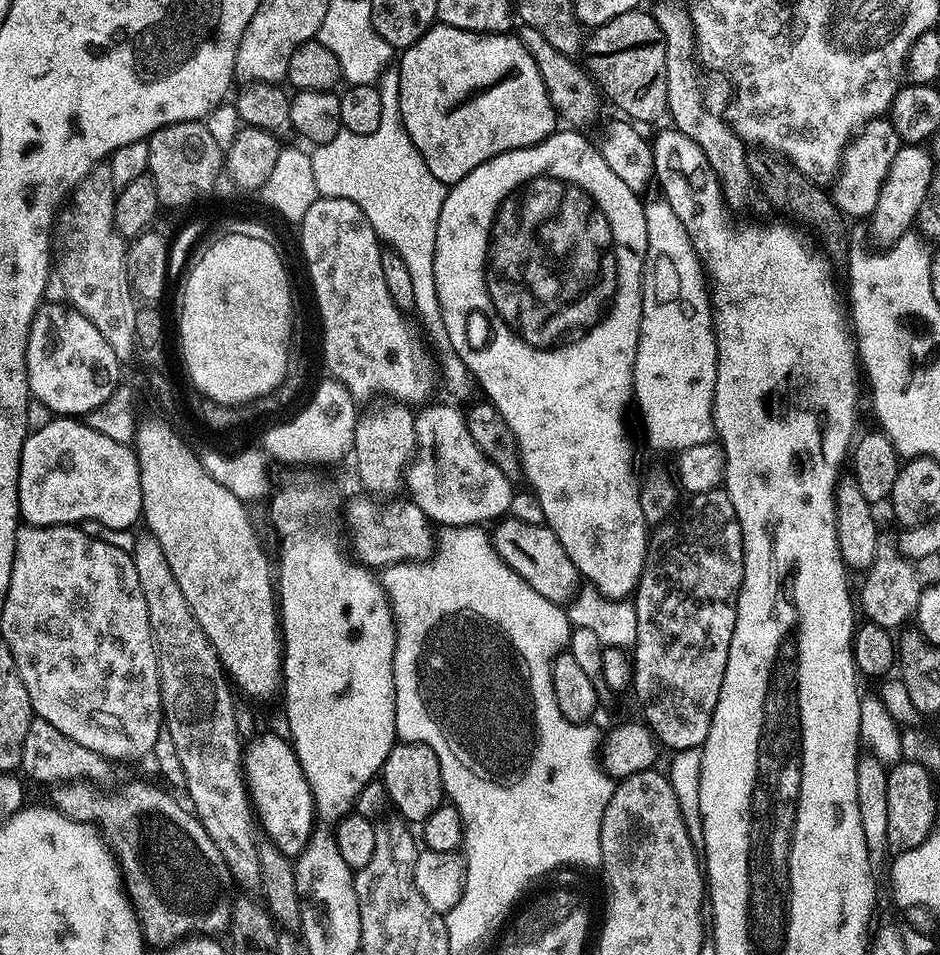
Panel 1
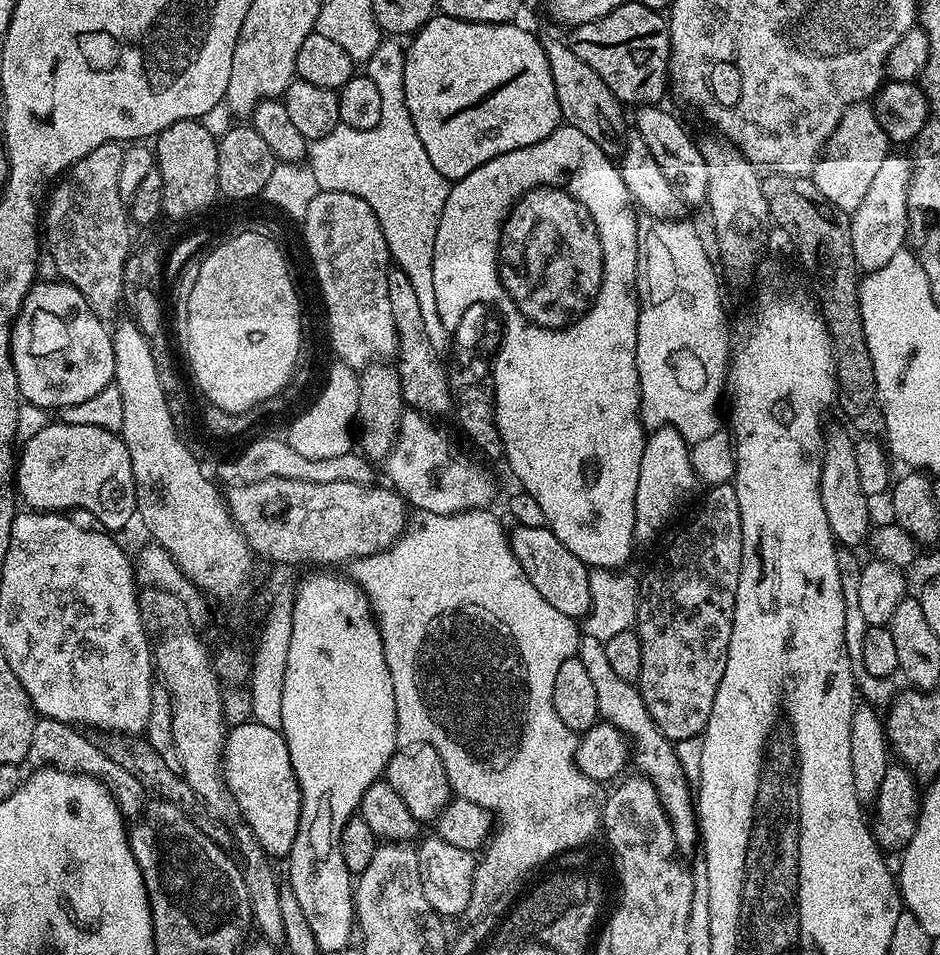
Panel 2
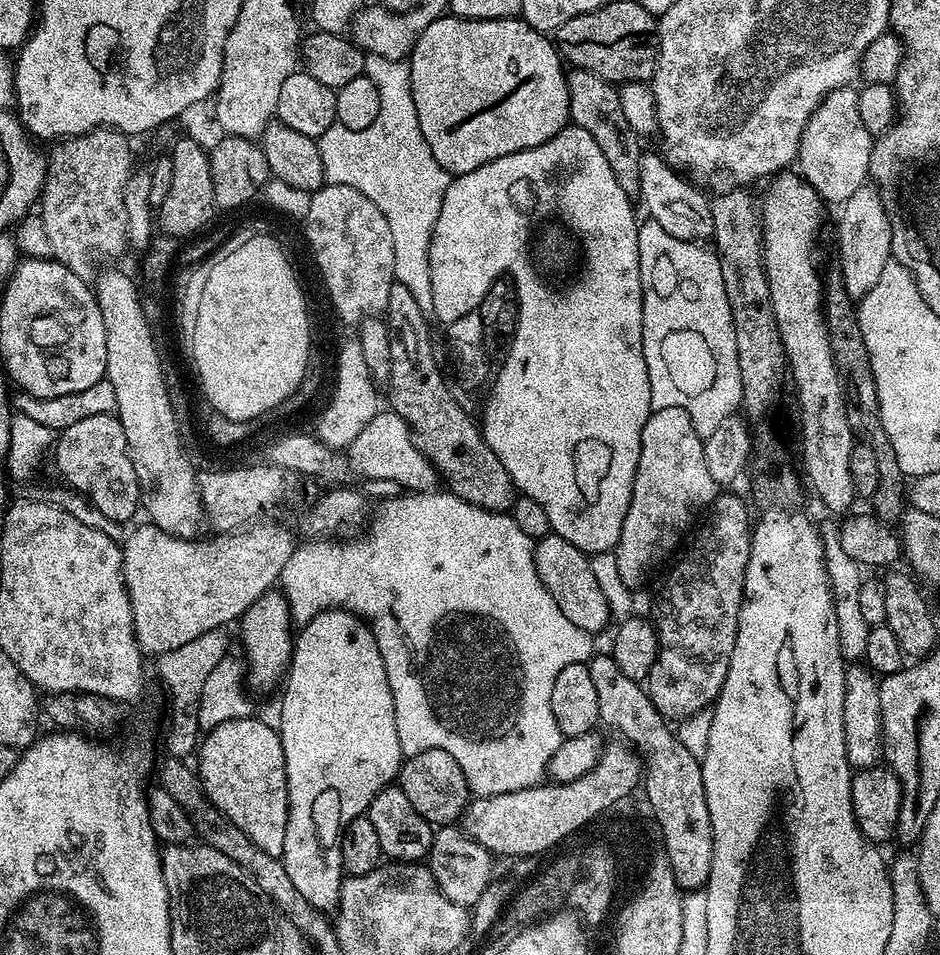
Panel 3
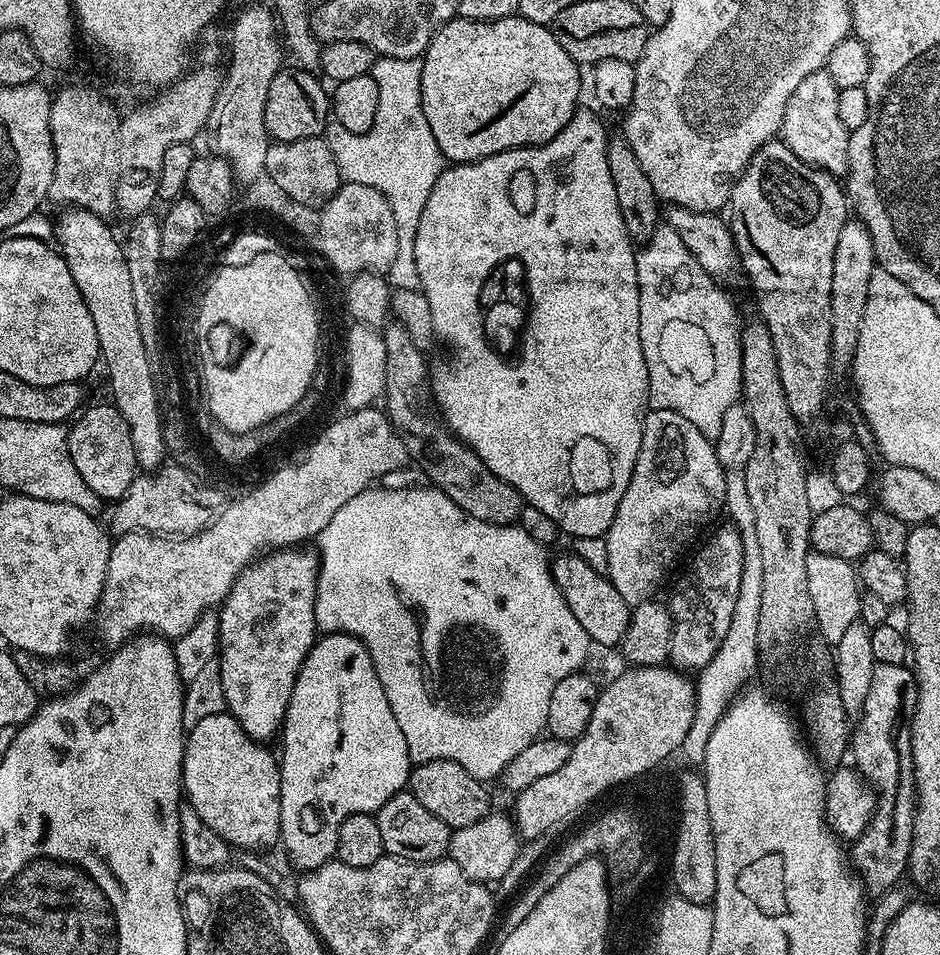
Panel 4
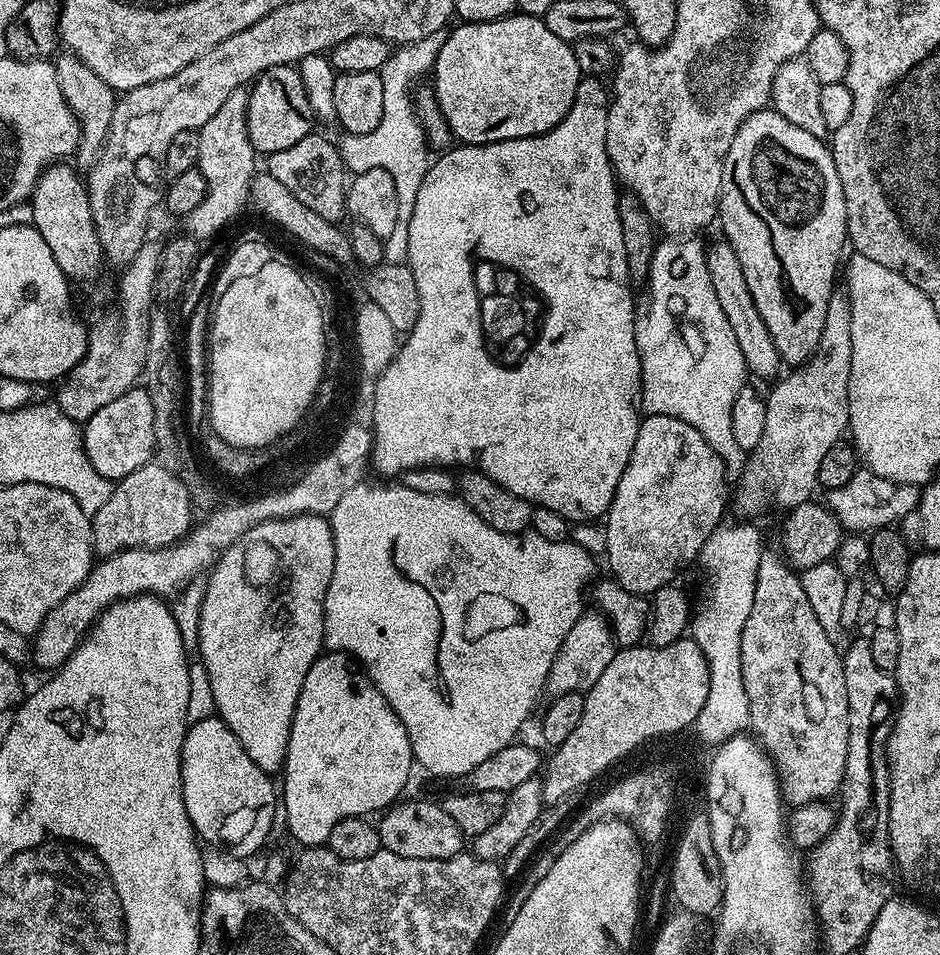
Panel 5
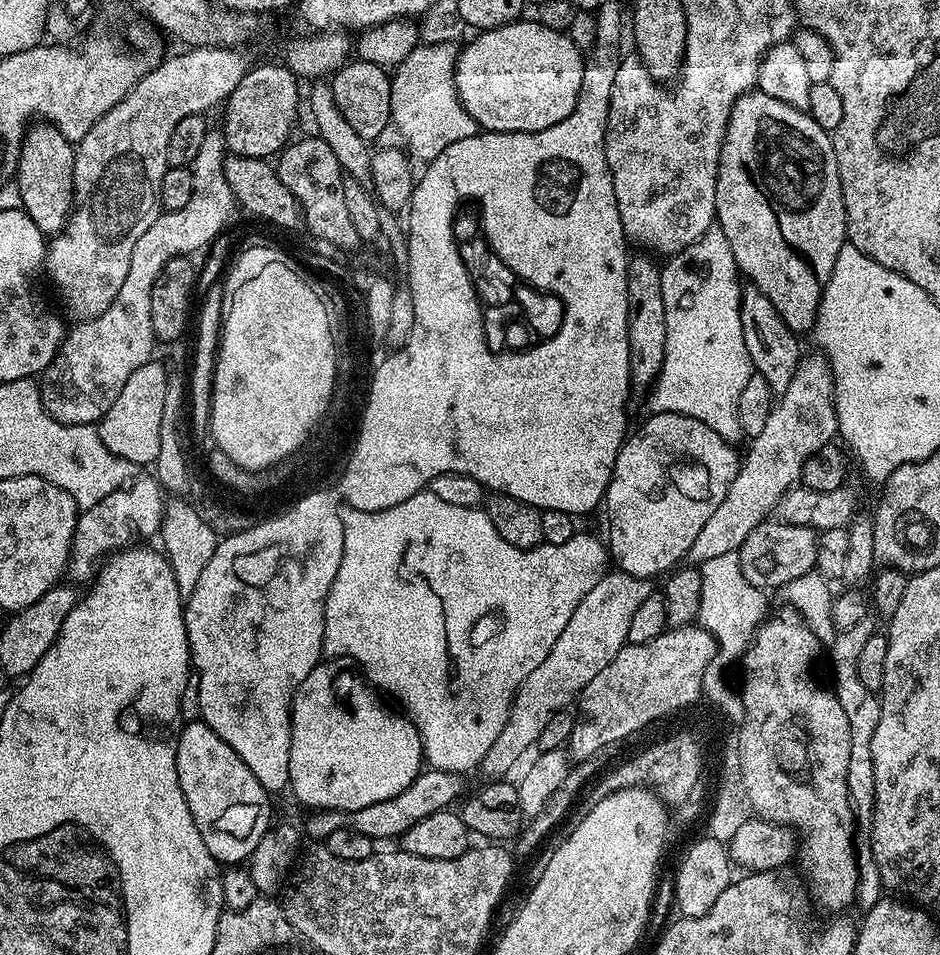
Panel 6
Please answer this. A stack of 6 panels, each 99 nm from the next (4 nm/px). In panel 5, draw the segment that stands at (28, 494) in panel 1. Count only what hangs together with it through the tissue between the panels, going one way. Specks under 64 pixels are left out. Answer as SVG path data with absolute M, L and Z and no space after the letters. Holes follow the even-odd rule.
M144 386L131 388L122 398L114 398L82 424L84 449L98 474L113 482L134 474L152 459L158 445L154 432L154 402Z

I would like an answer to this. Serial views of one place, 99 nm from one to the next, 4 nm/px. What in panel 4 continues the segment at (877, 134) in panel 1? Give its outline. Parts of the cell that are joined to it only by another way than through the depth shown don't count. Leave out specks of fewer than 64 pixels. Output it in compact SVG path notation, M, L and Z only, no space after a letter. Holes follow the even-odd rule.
M827 70L814 74L806 74L802 82L798 82L798 90L790 94L790 102L786 102L786 114L780 127L783 143L787 144L802 162L813 164L840 178L848 171L848 133L849 128L842 126L842 118L838 118L838 94L840 89L830 78Z

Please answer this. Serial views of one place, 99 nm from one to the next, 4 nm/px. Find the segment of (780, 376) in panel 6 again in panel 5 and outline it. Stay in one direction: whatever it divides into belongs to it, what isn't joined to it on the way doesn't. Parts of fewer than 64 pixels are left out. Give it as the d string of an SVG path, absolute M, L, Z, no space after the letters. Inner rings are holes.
M717 238L706 248L710 280L714 292L718 294L718 303L726 314L726 322L730 322L730 330L734 330L734 338L738 338L738 347L742 349L742 358L746 362L749 373L760 380L771 381L781 375L782 361L778 354L778 346L774 346L774 338L770 338L770 330L766 330L766 322L762 322L762 314L758 314L758 306L754 306L754 298L750 298L750 286L746 286L746 278L742 274L742 262L738 262L738 254L727 240Z

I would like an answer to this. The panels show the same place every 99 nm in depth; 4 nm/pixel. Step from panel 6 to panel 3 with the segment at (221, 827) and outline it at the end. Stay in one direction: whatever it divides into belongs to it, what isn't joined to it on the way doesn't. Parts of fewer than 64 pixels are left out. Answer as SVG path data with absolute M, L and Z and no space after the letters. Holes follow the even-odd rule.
M240 717L208 730L198 744L198 775L208 801L266 854L280 858L284 854L288 821L286 758L279 731L256 719Z

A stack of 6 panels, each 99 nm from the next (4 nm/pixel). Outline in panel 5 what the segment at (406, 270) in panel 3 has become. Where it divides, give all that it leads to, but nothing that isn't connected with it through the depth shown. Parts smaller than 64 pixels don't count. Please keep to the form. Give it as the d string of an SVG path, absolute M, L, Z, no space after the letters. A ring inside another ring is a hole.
M447 31L435 32L418 42L402 44L389 51L379 71L382 78L382 122L378 122L370 134L345 135L344 141L338 144L340 156L349 173L386 170L386 174L394 178L394 190L398 192L398 222L394 225L394 234L383 241L385 264L403 264L408 258L408 223L414 214L414 202L418 202L418 190L422 190L422 178L426 178L430 163L430 145L417 116L412 87L419 76L425 77L431 73L436 65L438 50L442 50L442 42L446 42L447 37Z

